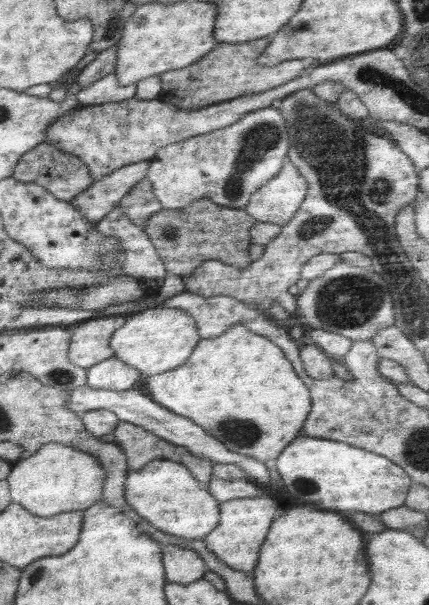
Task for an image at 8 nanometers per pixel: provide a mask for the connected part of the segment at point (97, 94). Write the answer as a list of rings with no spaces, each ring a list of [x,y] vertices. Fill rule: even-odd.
[[[112,72],[90,85],[81,89],[77,96],[84,106],[101,105],[104,103],[115,103],[135,96],[137,84],[126,86],[118,85],[118,77]]]

